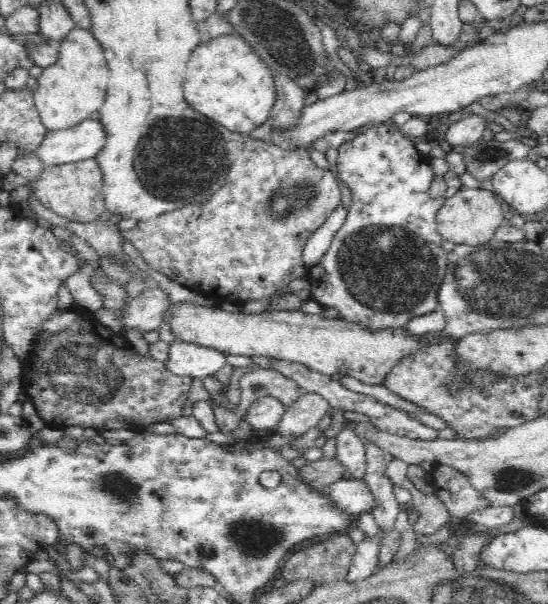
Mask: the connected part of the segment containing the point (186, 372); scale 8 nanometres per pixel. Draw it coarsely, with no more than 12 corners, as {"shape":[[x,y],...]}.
{"shape":[[173,339],[166,369],[207,377],[226,365],[217,349]]}

